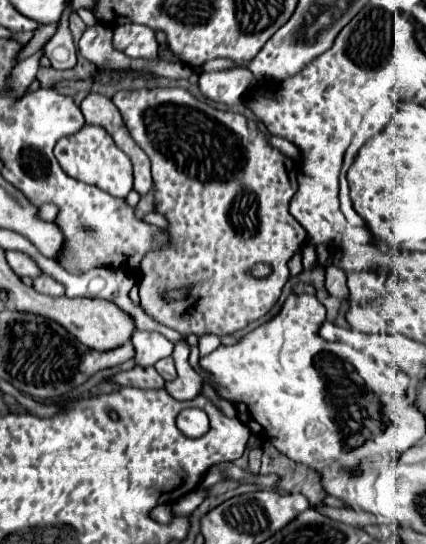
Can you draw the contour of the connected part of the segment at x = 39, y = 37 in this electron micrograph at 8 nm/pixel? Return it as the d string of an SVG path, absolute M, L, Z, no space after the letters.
M58 23L52 25L42 25L34 31L34 36L30 43L26 45L18 54L17 61L22 61L38 50L42 49L46 41L50 39L55 33L58 27Z

